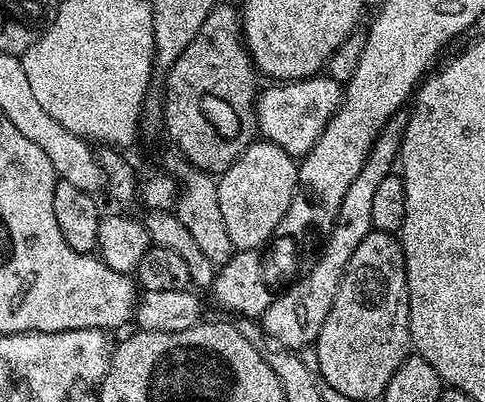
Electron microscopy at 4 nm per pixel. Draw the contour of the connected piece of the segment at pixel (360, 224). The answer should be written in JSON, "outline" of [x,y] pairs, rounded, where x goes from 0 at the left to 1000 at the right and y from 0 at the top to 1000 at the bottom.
{"outline":[[[819,279],[792,311],[777,351],[769,351],[769,371],[744,410],[744,430],[728,448],[728,460],[703,490],[703,520],[695,520],[695,540],[672,577],[674,607],[658,634],[658,647],[641,664],[641,677],[627,694],[616,694],[586,734],[569,731],[559,746],[555,769],[538,786],[538,811],[544,833],[563,853],[594,868],[639,866],[652,838],[662,828],[662,808],[670,808],[670,789],[678,789],[678,769],[695,739],[699,704],[707,694],[711,669],[720,659],[720,639],[728,639],[728,619],[753,600],[753,590],[767,575],[769,488],[786,450],[802,440],[823,400],[823,373],[831,358],[831,333],[839,318],[841,279]]]}

